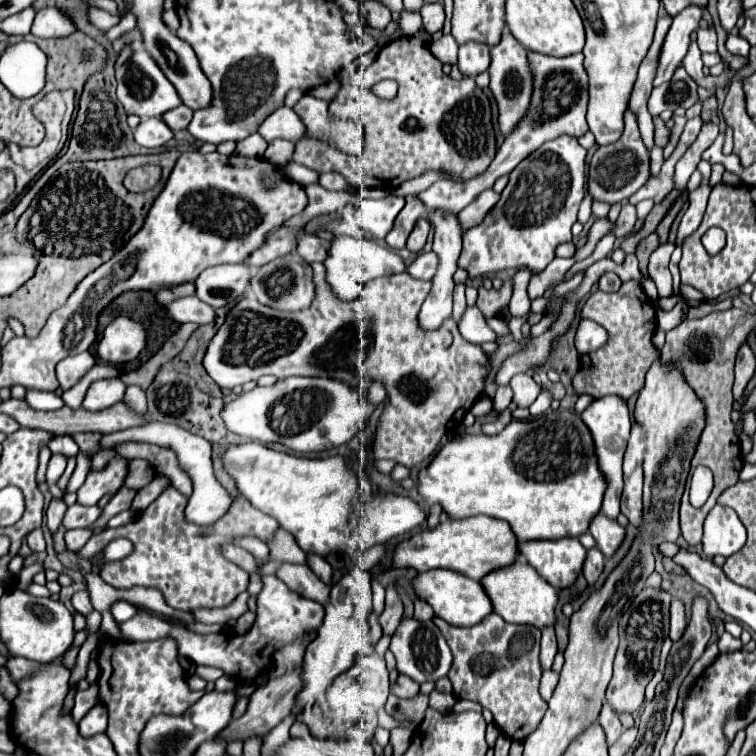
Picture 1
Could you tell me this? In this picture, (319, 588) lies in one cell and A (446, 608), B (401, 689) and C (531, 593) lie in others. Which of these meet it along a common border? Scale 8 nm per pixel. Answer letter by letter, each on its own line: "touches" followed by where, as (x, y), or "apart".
A: apart
B: apart
C: apart

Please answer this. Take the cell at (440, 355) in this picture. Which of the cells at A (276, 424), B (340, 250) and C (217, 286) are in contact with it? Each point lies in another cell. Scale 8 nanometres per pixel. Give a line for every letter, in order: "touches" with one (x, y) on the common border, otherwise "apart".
A: touches (330, 377)
B: touches (362, 287)
C: touches (238, 301)

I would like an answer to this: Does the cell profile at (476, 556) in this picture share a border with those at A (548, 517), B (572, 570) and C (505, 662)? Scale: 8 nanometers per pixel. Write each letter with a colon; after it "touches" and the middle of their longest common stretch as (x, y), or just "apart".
A: touches (491, 517)
B: touches (517, 550)
C: apart

